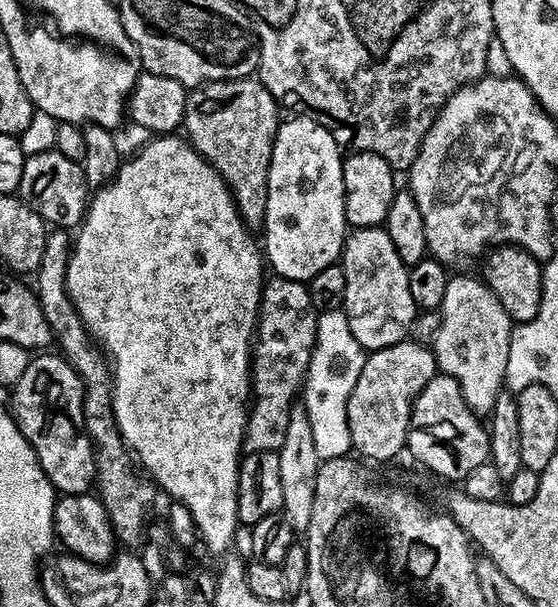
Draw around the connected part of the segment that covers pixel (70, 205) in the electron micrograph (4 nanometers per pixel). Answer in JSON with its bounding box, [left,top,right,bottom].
[17,149,89,228]

